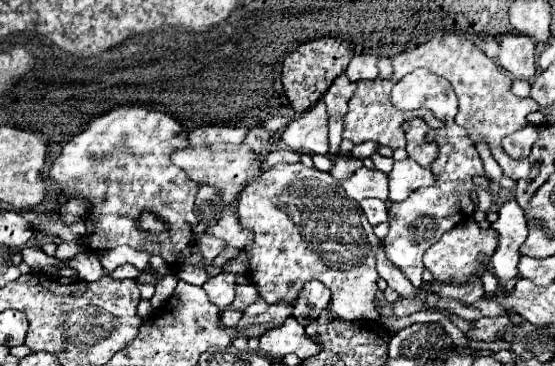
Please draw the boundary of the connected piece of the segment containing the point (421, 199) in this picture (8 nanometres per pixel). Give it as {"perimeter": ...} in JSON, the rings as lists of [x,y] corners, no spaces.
{"perimeter":[[[454,122],[446,124],[440,130],[430,130],[426,134],[426,142],[434,142],[438,146],[438,156],[432,162],[432,174],[436,182],[432,186],[416,190],[408,200],[392,204],[388,208],[388,222],[390,222],[390,232],[384,238],[384,252],[388,260],[402,270],[402,274],[412,282],[414,288],[422,288],[422,256],[424,252],[436,244],[442,234],[446,234],[450,228],[462,224],[466,220],[466,204],[470,204],[470,216],[474,214],[472,198],[470,198],[470,188],[472,188],[472,178],[476,176],[486,176],[482,160],[476,154],[474,142],[464,134],[460,126]]]}

